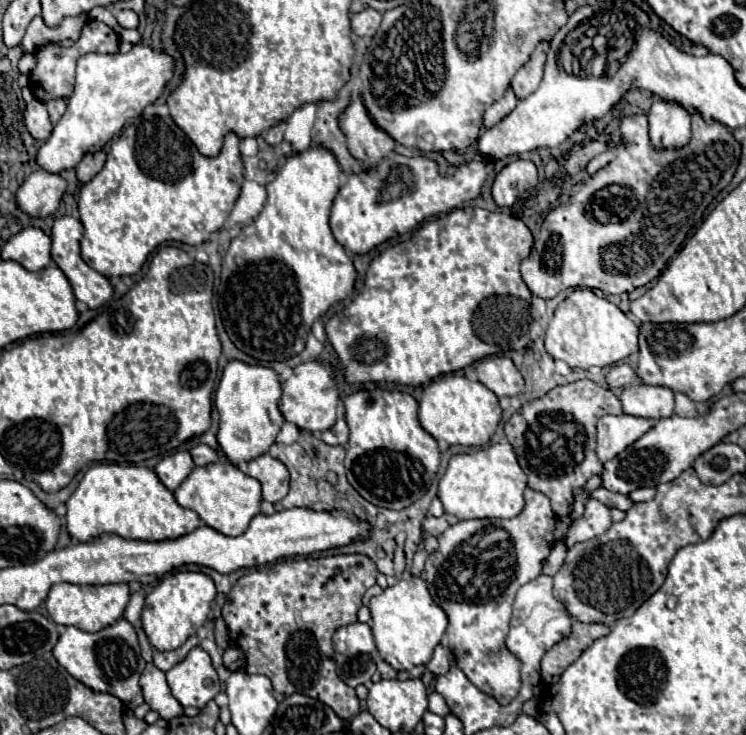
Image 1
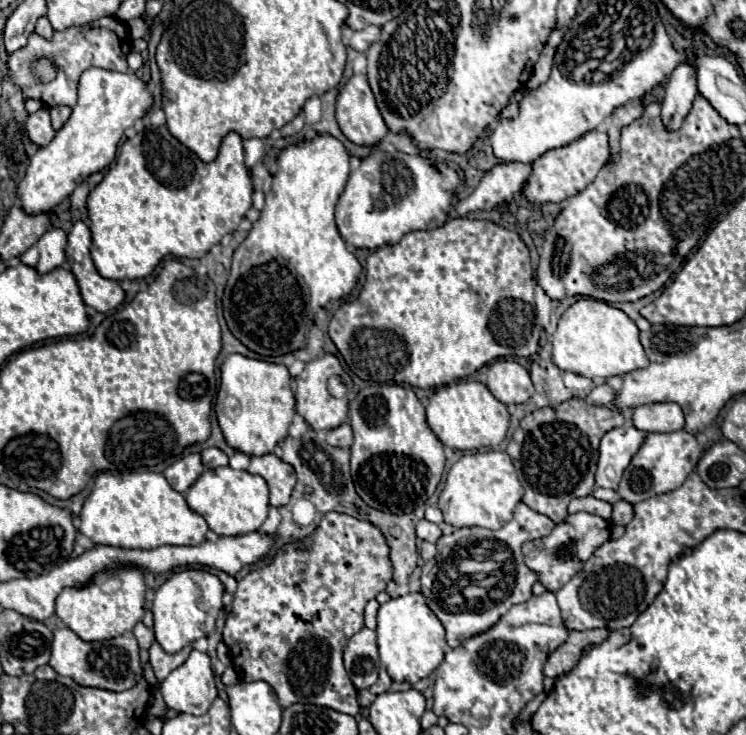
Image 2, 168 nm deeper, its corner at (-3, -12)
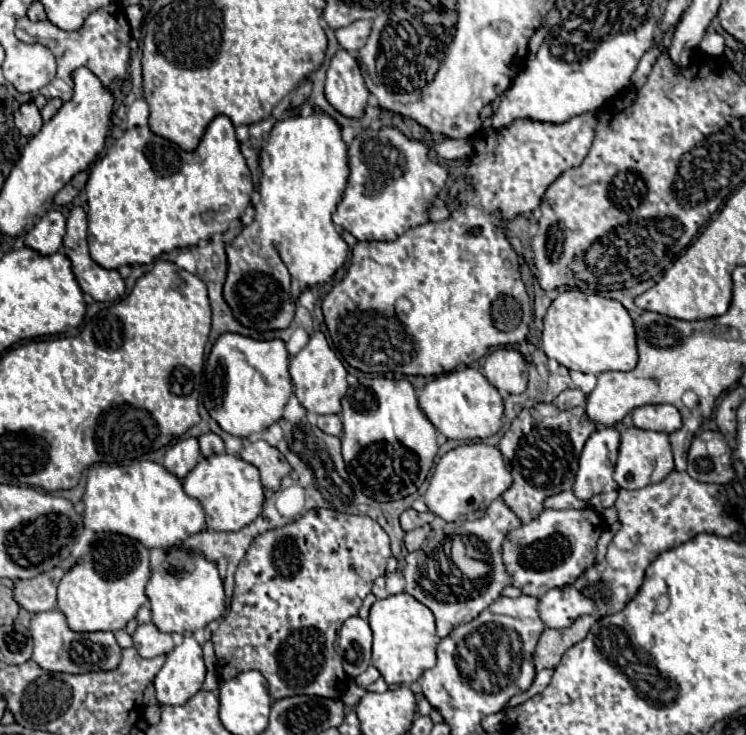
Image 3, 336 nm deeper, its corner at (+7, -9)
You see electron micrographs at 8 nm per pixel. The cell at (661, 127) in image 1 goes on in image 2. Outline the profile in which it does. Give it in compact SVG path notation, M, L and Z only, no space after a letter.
M689 64L675 68L671 80L665 86L665 98L661 102L661 120L667 130L679 130L687 118L693 100L697 96L695 70Z

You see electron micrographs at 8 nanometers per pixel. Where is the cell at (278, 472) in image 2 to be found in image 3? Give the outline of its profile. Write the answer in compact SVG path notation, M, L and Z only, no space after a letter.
M263 439L243 447L239 451L239 457L259 469L261 481L269 491L277 491L281 479L291 471L285 457Z

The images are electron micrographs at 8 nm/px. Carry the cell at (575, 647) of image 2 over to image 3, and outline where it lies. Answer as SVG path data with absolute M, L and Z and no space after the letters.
M583 615L579 617L571 627L567 629L545 629L539 637L537 649L533 653L535 669L541 671L545 667L555 667L561 661L561 655L573 647L575 643L583 641L591 625L595 623L595 617Z

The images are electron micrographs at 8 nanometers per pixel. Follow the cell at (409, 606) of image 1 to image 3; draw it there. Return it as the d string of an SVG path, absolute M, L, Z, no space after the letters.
M407 593L377 599L369 613L369 627L373 631L373 665L379 669L387 685L411 685L423 675L423 671L435 665L435 647L439 643L435 617L425 605Z

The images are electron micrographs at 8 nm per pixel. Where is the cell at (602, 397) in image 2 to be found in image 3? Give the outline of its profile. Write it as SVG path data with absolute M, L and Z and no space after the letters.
M565 389L555 397L553 403L557 405L557 409L567 411L567 409L573 409L573 407L585 407L585 397L587 395L579 389Z

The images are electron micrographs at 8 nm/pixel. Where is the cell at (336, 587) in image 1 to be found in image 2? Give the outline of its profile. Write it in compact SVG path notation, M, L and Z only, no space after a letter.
M329 512L321 520L315 534L309 538L311 550L285 546L269 566L249 572L237 586L233 608L223 628L223 642L229 648L231 660L241 668L245 682L267 682L283 708L293 704L315 704L337 712L357 716L357 690L343 668L343 648L347 640L359 632L363 624L363 608L385 590L391 580L391 562L387 542L379 528L371 522L357 520L347 514Z

